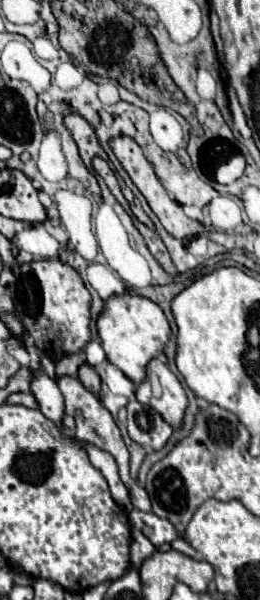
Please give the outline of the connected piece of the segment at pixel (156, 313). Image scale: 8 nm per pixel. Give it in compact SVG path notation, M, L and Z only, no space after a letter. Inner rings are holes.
M129 293L121 297L115 295L105 303L105 311L97 319L97 327L107 359L135 383L145 379L145 365L151 359L163 355L163 349L171 335L171 325L165 313L161 311L161 307L145 297L129 295Z

